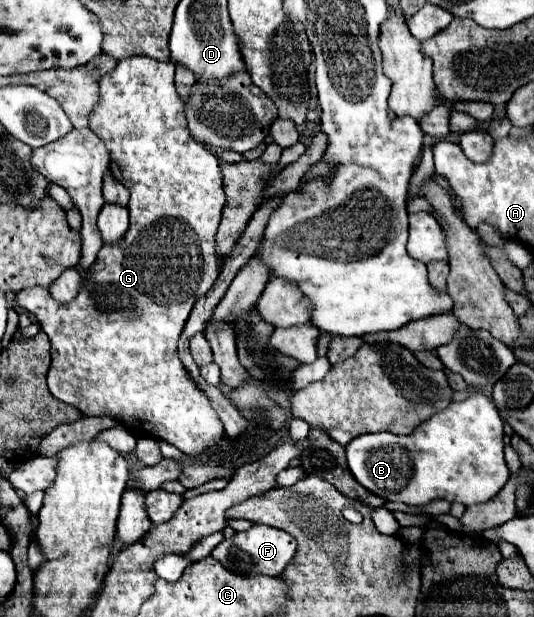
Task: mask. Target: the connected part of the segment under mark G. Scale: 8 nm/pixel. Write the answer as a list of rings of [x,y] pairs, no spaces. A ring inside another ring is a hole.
[[[128,57],[118,61],[118,67],[104,75],[100,81],[100,101],[94,107],[92,115],[90,115],[90,129],[102,139],[102,143],[106,145],[108,153],[110,153],[110,169],[114,173],[114,177],[124,183],[130,191],[130,227],[124,235],[124,239],[120,239],[120,243],[114,243],[112,247],[102,247],[98,253],[96,263],[92,265],[92,269],[82,277],[82,289],[78,293],[78,297],[68,303],[62,305],[58,301],[52,299],[52,295],[48,293],[48,289],[44,287],[30,287],[20,291],[20,295],[16,295],[16,303],[20,309],[32,313],[38,321],[38,325],[42,327],[42,331],[48,335],[50,345],[52,345],[52,365],[48,371],[48,389],[50,393],[68,403],[78,407],[84,415],[112,415],[112,417],[120,417],[120,421],[124,423],[124,427],[134,433],[136,437],[154,437],[154,439],[164,439],[170,445],[178,447],[182,453],[186,455],[200,455],[204,449],[214,447],[222,441],[224,437],[224,427],[216,415],[216,411],[212,409],[210,401],[206,399],[206,395],[194,385],[194,381],[188,377],[188,371],[184,369],[180,357],[178,357],[178,337],[180,331],[184,329],[184,323],[196,303],[196,299],[200,299],[200,295],[204,295],[214,281],[218,279],[220,267],[222,267],[222,259],[216,253],[216,231],[220,225],[220,217],[222,217],[222,209],[224,209],[224,189],[222,189],[222,173],[220,173],[220,163],[218,159],[208,153],[200,143],[196,143],[188,131],[188,121],[184,115],[184,103],[180,99],[180,95],[176,93],[174,87],[174,65],[172,61],[156,61],[150,57]]]

